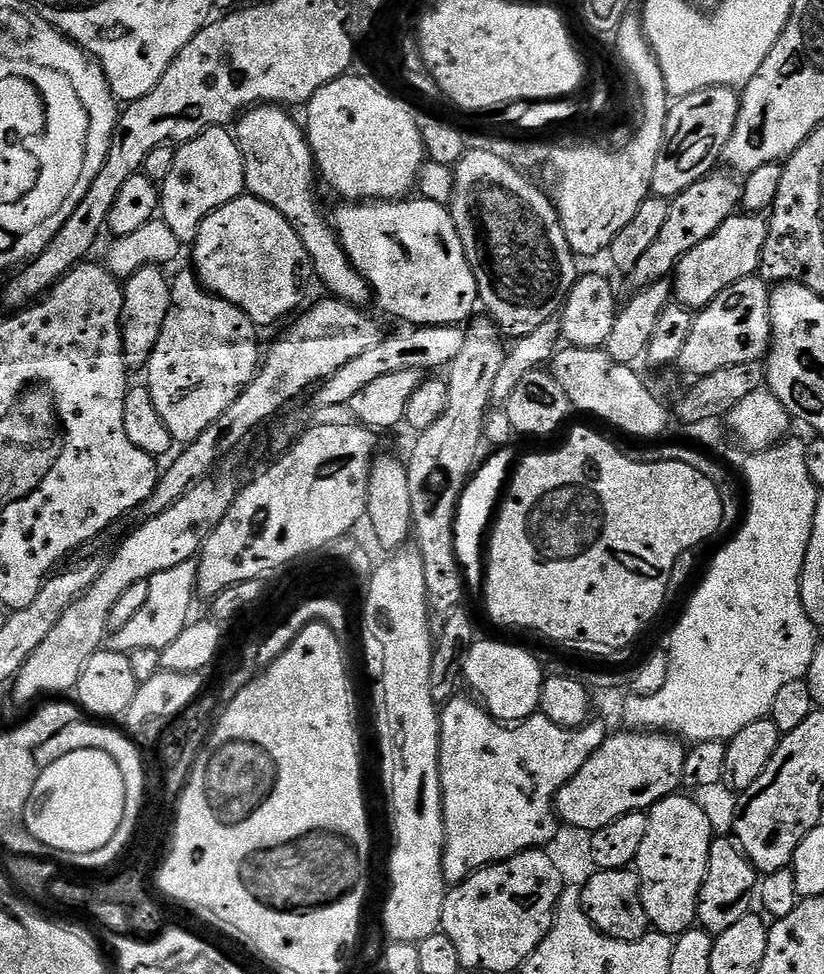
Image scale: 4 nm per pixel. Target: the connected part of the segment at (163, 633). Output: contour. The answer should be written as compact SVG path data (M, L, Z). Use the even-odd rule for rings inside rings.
M187 560L182 562L182 566L174 566L170 570L162 570L151 576L147 580L148 594L145 605L122 630L107 637L107 651L130 653L134 650L158 650L160 652L166 646L170 646L170 642L174 642L182 634L182 630L193 615L192 603L198 600L196 583L199 569L196 560Z

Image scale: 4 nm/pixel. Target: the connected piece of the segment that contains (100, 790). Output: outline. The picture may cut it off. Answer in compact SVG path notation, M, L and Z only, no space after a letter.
M74 750L74 754L57 755L48 769L41 771L36 778L30 802L24 811L24 824L42 842L45 849L67 855L90 855L100 851L114 838L123 820L126 806L126 773L118 770L118 762L102 750Z

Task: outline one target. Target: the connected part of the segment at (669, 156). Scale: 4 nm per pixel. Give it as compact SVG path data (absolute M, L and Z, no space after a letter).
M703 88L689 96L681 96L668 109L666 118L666 138L662 154L658 154L658 166L654 166L652 192L665 198L680 196L694 182L703 180L721 163L726 146L734 134L734 126L740 114L741 93L734 88Z

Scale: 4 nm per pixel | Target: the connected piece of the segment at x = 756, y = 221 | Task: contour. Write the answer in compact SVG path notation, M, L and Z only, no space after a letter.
M760 214L732 216L718 231L694 246L676 264L674 273L674 300L689 310L705 308L722 290L734 286L734 282L759 273L760 263L768 237L769 221Z

